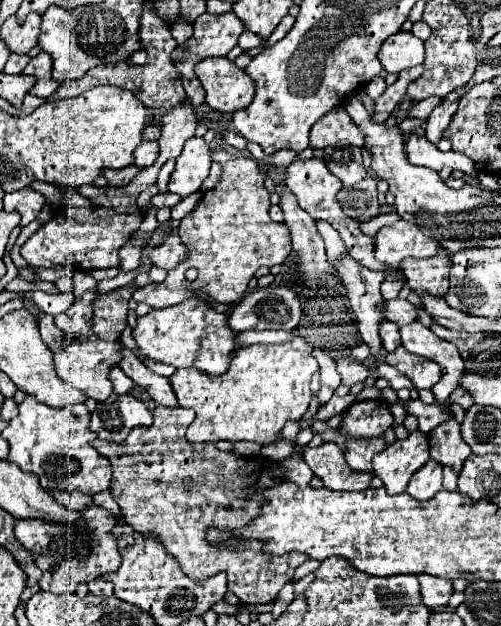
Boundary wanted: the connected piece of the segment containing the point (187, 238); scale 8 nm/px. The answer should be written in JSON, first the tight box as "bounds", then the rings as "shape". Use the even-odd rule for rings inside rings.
{"bounds":[132,150,292,308],"shape":[[[212,150],[212,160],[226,166],[226,188],[218,186],[204,192],[198,206],[180,224],[178,236],[186,244],[190,260],[170,270],[164,282],[138,288],[132,296],[136,302],[146,302],[152,308],[166,308],[190,298],[192,292],[206,292],[216,302],[236,304],[258,268],[272,268],[288,258],[292,250],[290,228],[286,228],[284,222],[272,221],[269,216],[270,194],[264,186],[265,173],[258,168],[258,162],[246,156],[232,156],[226,150]],[[188,268],[198,270],[194,282],[186,282],[184,278]]]}

